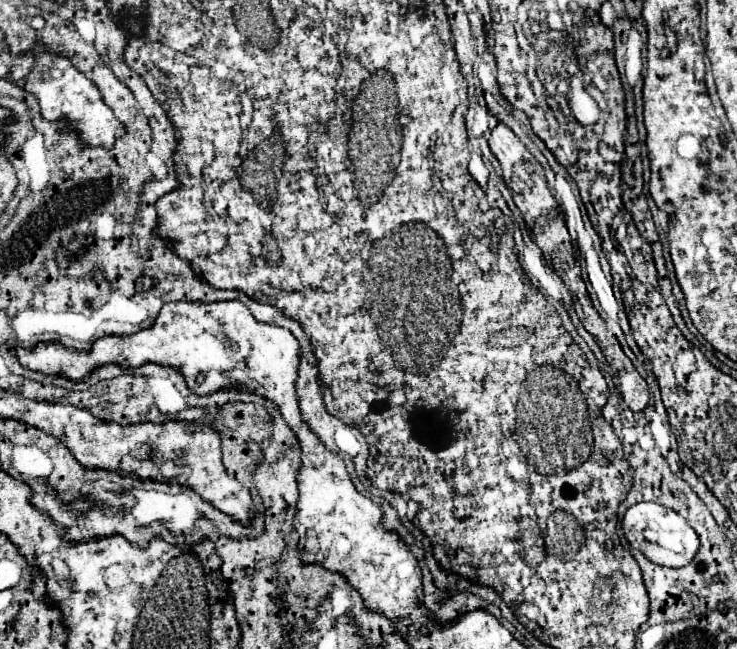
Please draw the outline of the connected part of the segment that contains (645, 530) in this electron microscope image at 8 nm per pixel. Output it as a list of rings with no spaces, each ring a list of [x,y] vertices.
[[[636,503],[632,505],[624,515],[624,535],[632,549],[638,549],[644,553],[644,557],[656,565],[662,567],[684,567],[688,565],[696,551],[698,551],[698,535],[688,525],[684,517],[680,517],[676,511],[660,505],[660,503]]]

